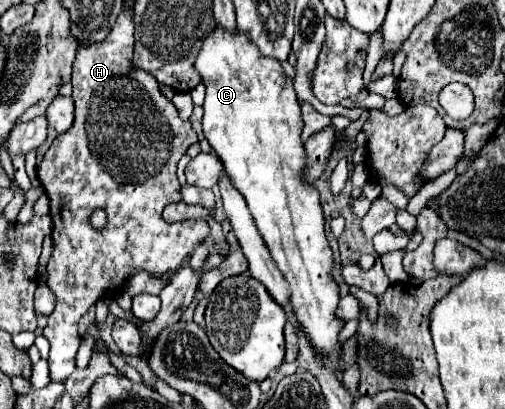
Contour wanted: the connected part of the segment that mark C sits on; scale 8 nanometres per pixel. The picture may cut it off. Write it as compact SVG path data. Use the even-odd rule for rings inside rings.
M216 26L216 30L204 40L204 46L196 58L196 70L200 72L206 84L206 100L204 100L204 120L202 130L212 150L224 164L224 170L232 182L232 186L244 196L248 208L252 210L256 228L260 230L268 250L282 272L284 280L290 286L290 306L296 314L300 332L308 338L310 346L316 354L326 360L336 374L344 374L344 358L340 342L340 330L344 328L344 320L336 316L336 306L340 302L340 286L332 278L332 248L324 230L324 216L320 206L320 194L314 184L306 182L306 162L308 154L304 142L300 138L302 132L302 116L300 102L296 100L296 92L292 80L284 74L282 66L274 58L266 58L244 38L244 34L228 34L224 28Z

